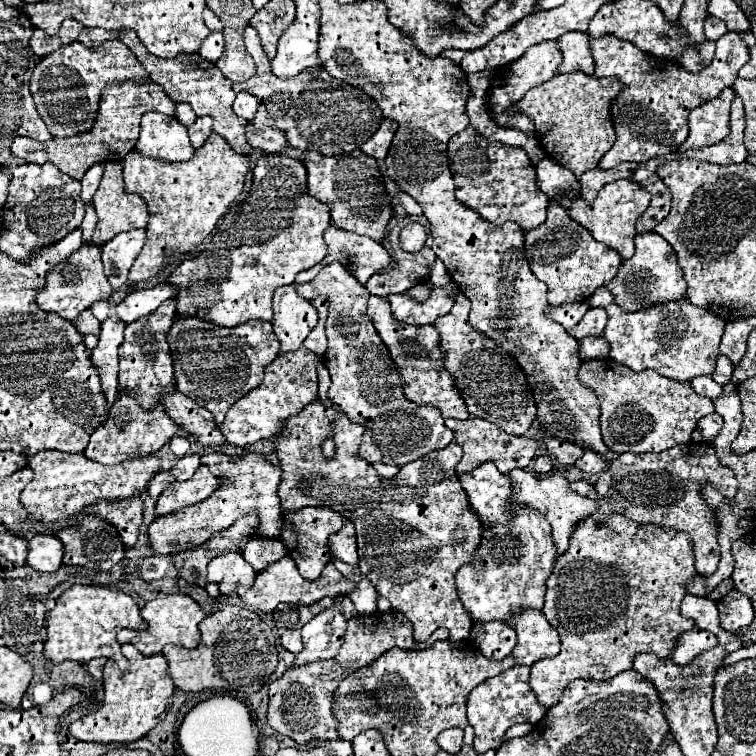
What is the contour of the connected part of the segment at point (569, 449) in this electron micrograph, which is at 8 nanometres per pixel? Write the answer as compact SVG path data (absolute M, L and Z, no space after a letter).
M545 438L545 446L565 466L573 466L585 452L581 446L565 442L565 440L557 440L557 438Z

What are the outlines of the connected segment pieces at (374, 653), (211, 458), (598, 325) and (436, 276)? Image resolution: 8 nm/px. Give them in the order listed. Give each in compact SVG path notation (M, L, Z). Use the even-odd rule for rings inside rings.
M395 610L375 612L371 616L355 616L353 620L347 622L345 642L333 660L317 660L313 664L293 666L291 670L283 674L281 680L269 686L267 722L271 728L281 732L283 736L293 738L297 744L309 744L311 740L339 740L337 718L333 716L331 704L333 704L333 694L339 682L347 678L347 674L353 674L359 668L369 666L393 646L403 648L403 650L425 650L433 642L445 640L445 638L449 638L449 632L445 628L439 628L433 632L433 636L427 642L417 644L413 640L411 622L401 612L395 612Z
M205 454L201 456L201 464L207 466L219 480L219 488L205 498L199 504L185 506L177 512L157 516L149 528L149 546L153 548L153 554L177 554L185 550L199 548L207 540L213 538L215 532L227 530L233 526L239 518L247 514L255 514L259 518L255 526L255 536L261 540L275 540L281 536L283 520L279 512L279 500L277 500L277 486L281 482L281 470L277 466L271 466L261 454L245 454L241 458L231 458L225 454Z
M589 308L587 314L583 316L583 320L577 326L569 328L567 332L573 338L583 340L585 336L601 336L605 324L607 324L607 312L603 308Z
M439 258L435 260L435 268L433 268L433 272L431 272L429 282L431 282L433 288L445 288L447 284L453 284L451 276L447 274L447 270L445 270L445 266L443 266L443 262L441 262Z

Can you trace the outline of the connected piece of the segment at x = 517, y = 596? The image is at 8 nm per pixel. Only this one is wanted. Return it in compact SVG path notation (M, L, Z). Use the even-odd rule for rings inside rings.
M495 466L477 468L473 474L459 478L463 490L469 496L469 504L475 508L477 516L485 522L491 522L493 528L483 532L481 548L475 556L475 562L461 568L455 576L459 598L465 610L471 614L471 620L493 622L507 620L519 608L543 608L545 580L553 572L555 548L551 540L549 522L543 516L537 516L531 508L515 508L511 512L509 504L509 478L501 474Z

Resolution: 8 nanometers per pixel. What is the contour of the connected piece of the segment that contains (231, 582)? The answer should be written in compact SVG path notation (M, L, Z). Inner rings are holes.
M227 552L209 562L207 580L221 586L221 596L235 594L237 586L253 586L255 570L245 562L239 552Z

